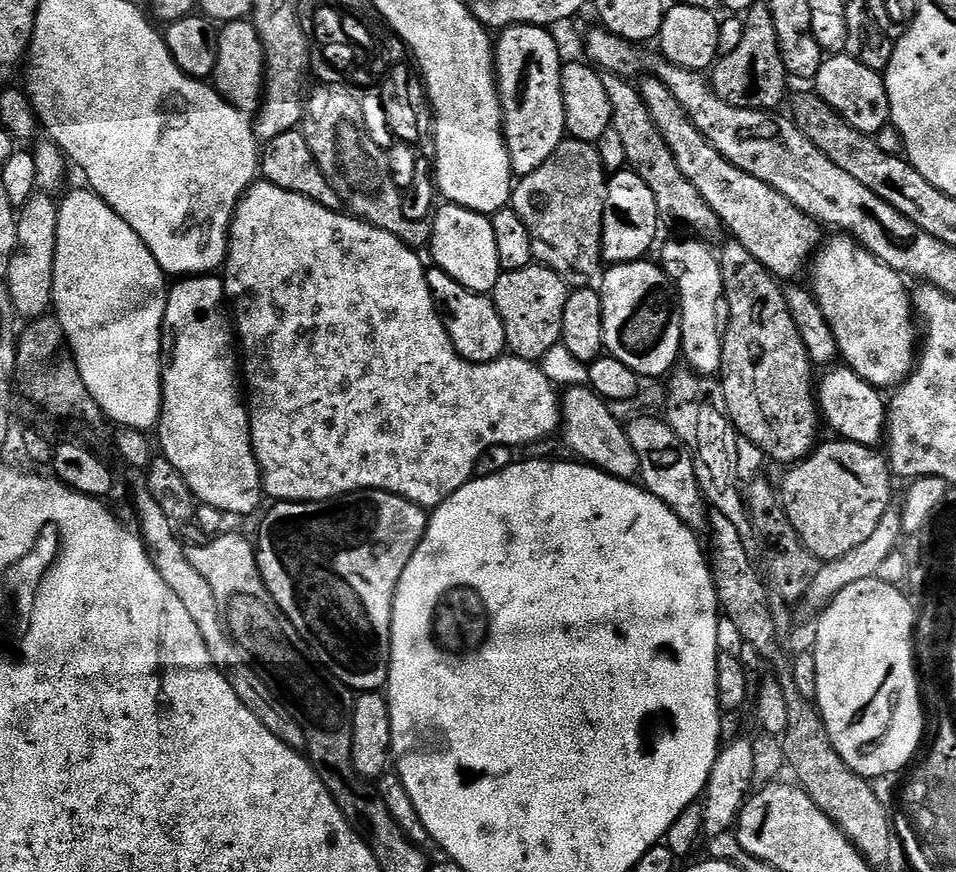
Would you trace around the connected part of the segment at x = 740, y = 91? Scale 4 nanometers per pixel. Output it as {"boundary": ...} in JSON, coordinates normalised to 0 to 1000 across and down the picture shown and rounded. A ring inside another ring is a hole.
{"boundary":[[[794,2],[777,15],[778,38],[768,62],[753,64],[743,83],[743,95],[751,112],[773,124],[812,126],[820,115],[826,88],[818,71],[814,53],[814,34],[810,34],[810,16],[802,3]]]}

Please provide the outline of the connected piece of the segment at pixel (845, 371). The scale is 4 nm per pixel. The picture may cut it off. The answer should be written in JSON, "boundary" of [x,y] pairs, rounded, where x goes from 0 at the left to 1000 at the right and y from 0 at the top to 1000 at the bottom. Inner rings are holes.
{"boundary":[[[870,420],[865,423],[862,432],[857,432],[856,444],[851,453],[857,464],[857,476],[861,485],[871,491],[873,499],[881,505],[888,505],[910,515],[917,513],[916,508],[924,506],[927,500],[929,472],[927,459],[922,446],[908,440],[893,424],[886,420]]]}

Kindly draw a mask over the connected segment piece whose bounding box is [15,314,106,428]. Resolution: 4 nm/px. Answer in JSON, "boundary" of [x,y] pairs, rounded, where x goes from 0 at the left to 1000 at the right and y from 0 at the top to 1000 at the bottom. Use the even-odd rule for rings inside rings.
{"boundary":[[[47,360],[35,366],[31,374],[18,386],[17,437],[20,448],[36,463],[48,468],[65,479],[86,479],[96,491],[111,484],[111,478],[99,456],[90,447],[86,431],[82,429],[79,413],[67,385],[63,368],[55,361]]]}

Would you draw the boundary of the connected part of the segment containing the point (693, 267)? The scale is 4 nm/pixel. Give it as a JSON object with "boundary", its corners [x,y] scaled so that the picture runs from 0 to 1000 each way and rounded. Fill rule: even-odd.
{"boundary":[[[722,271],[720,275],[703,275],[692,287],[691,307],[703,321],[709,343],[712,407],[719,421],[736,433],[750,430],[754,420],[756,389],[749,372],[751,346],[757,334],[752,295],[737,276]]]}

